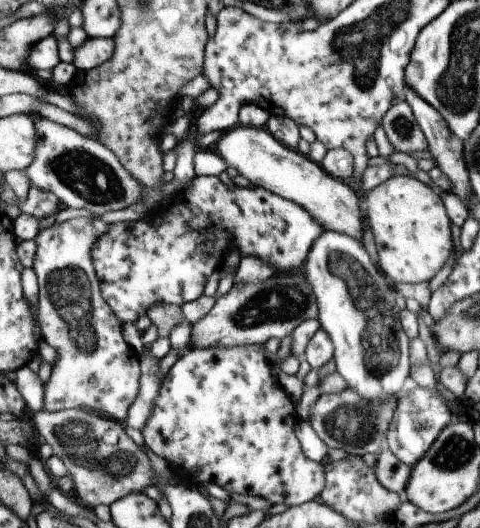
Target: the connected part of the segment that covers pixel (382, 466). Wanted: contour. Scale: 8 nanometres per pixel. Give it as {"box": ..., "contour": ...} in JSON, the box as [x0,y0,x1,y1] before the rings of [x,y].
{"box":[375,448,413,494],"contour":[[[389,448],[376,457],[375,473],[383,487],[399,493],[405,494],[409,479],[412,478],[413,466],[405,465],[400,459],[397,459],[395,453]]]}

